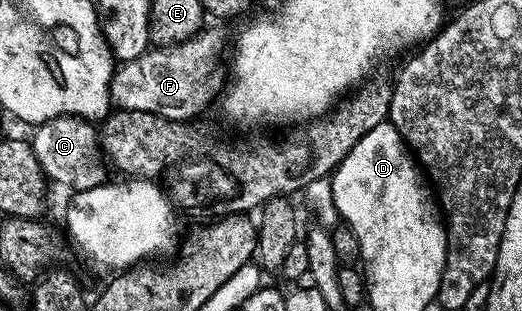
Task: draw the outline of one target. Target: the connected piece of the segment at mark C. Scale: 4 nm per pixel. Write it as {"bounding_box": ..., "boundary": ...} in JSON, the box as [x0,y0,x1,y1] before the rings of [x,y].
{"bounding_box":[30,115,107,192],"boundary":[[[61,115],[37,124],[33,131],[30,144],[36,153],[36,161],[40,161],[40,169],[44,169],[51,184],[63,183],[66,187],[74,187],[75,192],[80,192],[101,187],[107,182],[107,168],[100,162],[100,155],[96,150],[100,135],[91,120],[79,119],[76,115]]]}

